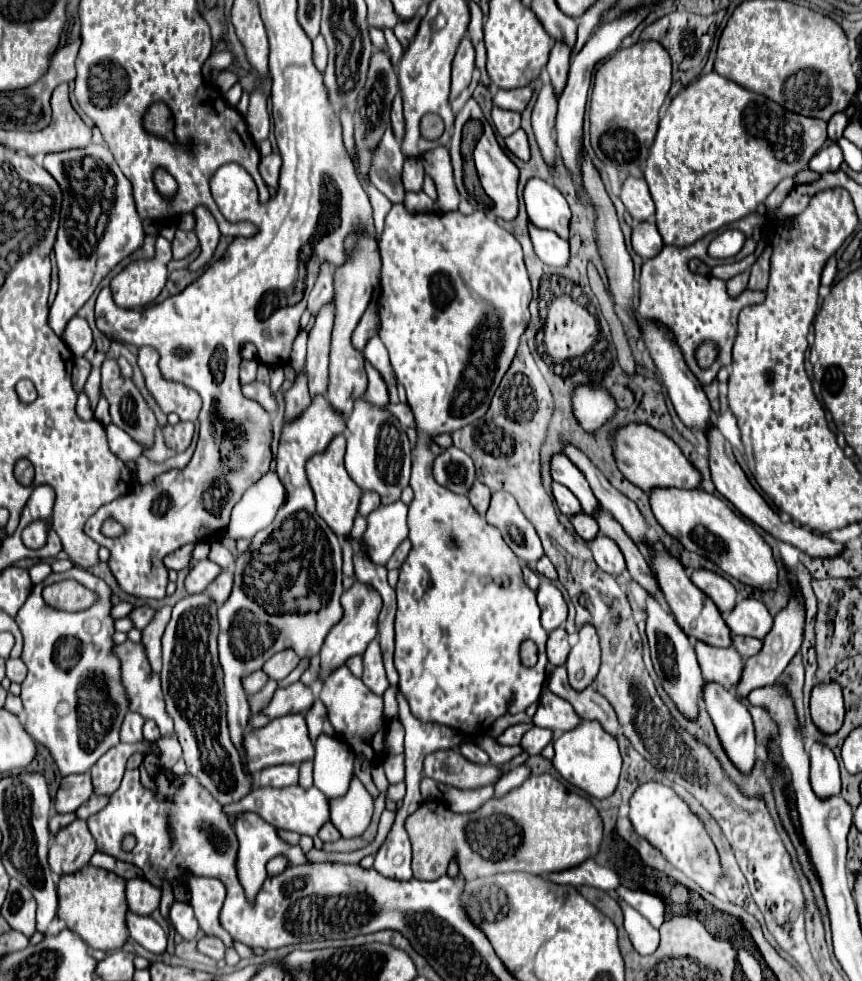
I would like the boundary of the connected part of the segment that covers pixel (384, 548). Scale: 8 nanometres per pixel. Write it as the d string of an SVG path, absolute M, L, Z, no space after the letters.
M402 501L384 505L368 515L368 527L362 535L366 557L374 565L386 565L398 543L408 537L408 507Z

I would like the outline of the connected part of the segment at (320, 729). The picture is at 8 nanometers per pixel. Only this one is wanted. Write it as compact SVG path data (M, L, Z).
M320 699L314 701L314 705L308 709L306 713L306 725L308 725L308 733L312 743L320 737L320 735L330 735L332 733L332 725L328 723L328 715L326 715L326 707Z

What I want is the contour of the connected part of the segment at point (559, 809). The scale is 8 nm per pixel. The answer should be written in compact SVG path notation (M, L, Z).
M548 773L530 775L516 791L510 791L502 799L490 799L480 811L474 811L472 815L452 813L448 807L442 805L442 801L424 801L418 811L408 815L404 827L412 843L412 871L414 877L422 881L434 881L446 875L448 863L454 853L460 859L460 873L468 881L506 871L550 875L566 871L570 867L578 867L586 859L598 855L604 837L604 823L596 807L586 797L570 791Z

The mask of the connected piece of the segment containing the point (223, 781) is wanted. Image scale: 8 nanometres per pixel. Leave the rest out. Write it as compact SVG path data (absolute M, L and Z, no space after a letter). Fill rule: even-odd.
M206 593L198 595L186 595L182 601L174 605L172 619L166 627L166 633L162 637L162 691L166 709L174 719L174 729L180 737L182 749L184 749L184 761L188 767L188 773L200 781L204 789L210 791L210 795L220 803L236 803L242 797L246 797L254 789L254 777L244 771L242 759L238 749L234 747L230 733L228 733L228 721L226 721L226 703L224 703L224 685L222 685L222 667L218 663L218 603L210 599Z

